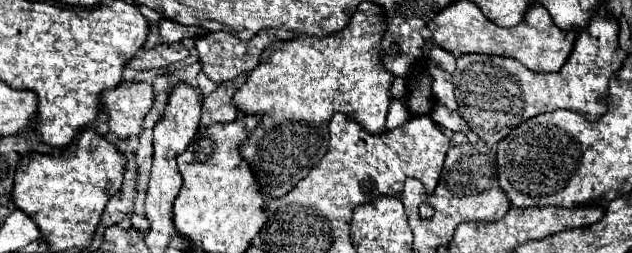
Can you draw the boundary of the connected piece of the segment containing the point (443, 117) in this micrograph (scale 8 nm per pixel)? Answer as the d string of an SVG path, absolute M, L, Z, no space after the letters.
M435 105L435 109L433 109L429 115L431 115L431 119L433 119L437 125L441 125L441 127L453 131L453 133L457 133L457 131L461 131L461 133L465 133L465 135L469 133L469 127L467 127L467 123L461 119L461 115L459 115L457 111L447 109L445 105Z

